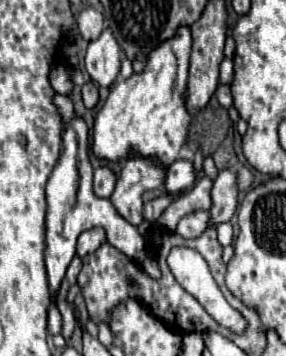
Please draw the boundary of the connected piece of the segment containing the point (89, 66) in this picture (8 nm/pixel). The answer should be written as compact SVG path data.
M104 28L102 34L88 44L86 50L86 72L90 78L104 88L110 88L120 72L120 46L110 28Z

